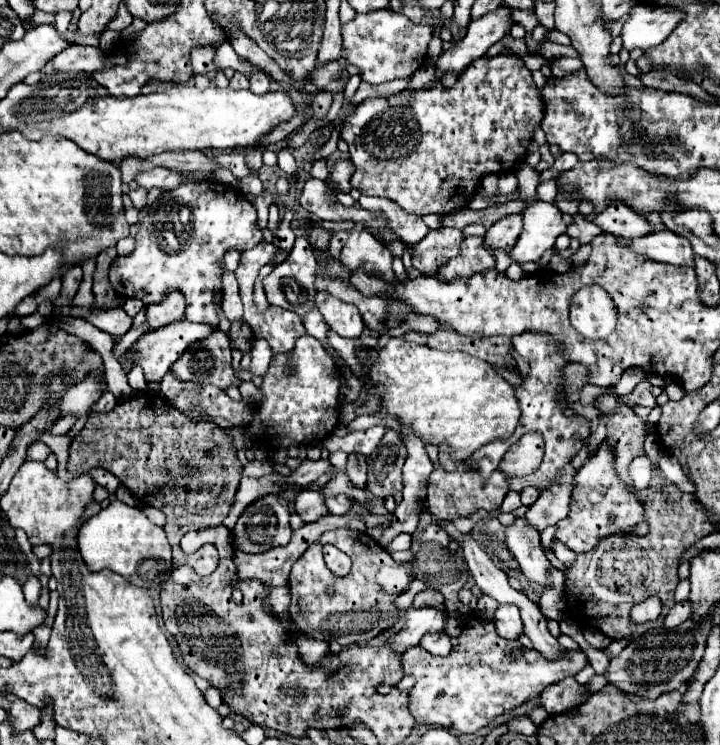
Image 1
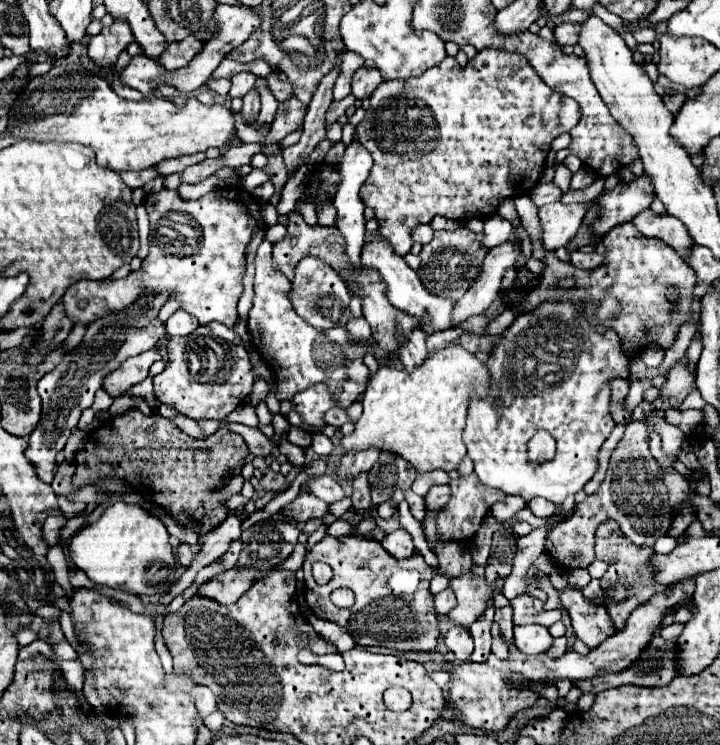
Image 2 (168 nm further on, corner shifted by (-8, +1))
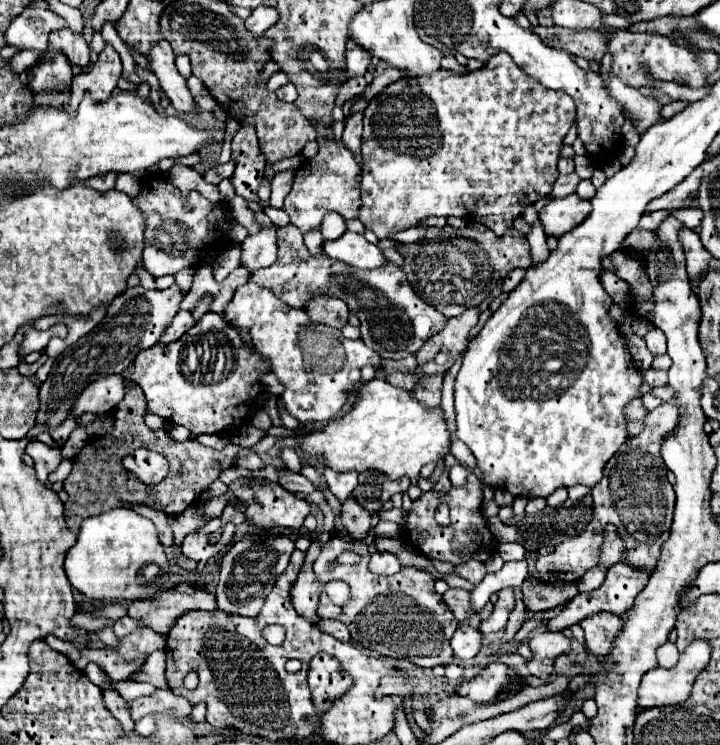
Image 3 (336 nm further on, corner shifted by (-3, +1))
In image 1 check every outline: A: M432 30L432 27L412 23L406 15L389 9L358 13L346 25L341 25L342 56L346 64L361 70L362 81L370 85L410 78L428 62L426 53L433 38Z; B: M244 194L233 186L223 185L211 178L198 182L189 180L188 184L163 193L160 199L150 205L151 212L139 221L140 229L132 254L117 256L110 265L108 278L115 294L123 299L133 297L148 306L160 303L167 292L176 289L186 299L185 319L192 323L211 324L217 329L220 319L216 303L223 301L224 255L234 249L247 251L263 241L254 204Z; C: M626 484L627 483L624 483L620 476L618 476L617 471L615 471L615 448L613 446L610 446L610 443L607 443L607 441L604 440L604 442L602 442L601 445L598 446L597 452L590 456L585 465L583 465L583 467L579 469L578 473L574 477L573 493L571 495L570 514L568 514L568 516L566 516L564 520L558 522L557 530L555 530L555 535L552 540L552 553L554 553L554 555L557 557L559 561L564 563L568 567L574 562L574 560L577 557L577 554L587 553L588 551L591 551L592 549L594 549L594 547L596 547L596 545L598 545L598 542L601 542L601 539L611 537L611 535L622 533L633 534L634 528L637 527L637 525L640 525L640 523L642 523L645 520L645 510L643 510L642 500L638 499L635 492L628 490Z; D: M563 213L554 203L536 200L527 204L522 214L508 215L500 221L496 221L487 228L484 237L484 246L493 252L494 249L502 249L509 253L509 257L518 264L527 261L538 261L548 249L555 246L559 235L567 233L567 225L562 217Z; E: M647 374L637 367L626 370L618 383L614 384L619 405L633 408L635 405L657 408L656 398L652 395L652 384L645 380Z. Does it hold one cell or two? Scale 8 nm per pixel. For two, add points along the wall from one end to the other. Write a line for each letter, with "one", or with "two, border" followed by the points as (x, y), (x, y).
A: one
B: one
C: two, border (553, 539), (559, 540), (576, 554)
D: two, border (522, 214), (521, 232), (508, 252)
E: two, border (644, 380), (641, 380), (627, 394), (618, 396)

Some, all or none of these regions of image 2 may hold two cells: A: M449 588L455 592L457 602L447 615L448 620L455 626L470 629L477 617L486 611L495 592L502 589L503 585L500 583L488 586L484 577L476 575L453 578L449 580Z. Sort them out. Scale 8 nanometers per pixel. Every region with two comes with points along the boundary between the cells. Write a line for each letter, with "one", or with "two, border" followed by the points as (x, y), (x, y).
A: one

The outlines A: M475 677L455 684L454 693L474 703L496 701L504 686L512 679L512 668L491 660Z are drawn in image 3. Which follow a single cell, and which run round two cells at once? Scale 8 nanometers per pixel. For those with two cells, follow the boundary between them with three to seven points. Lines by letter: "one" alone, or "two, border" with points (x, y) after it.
A: one

